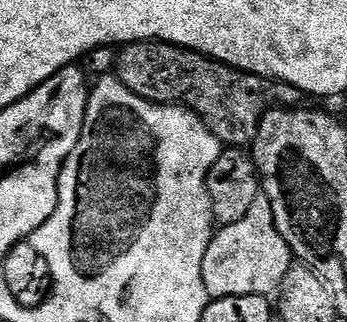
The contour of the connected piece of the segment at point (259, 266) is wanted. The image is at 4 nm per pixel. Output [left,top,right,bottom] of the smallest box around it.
[202,193,292,300]

